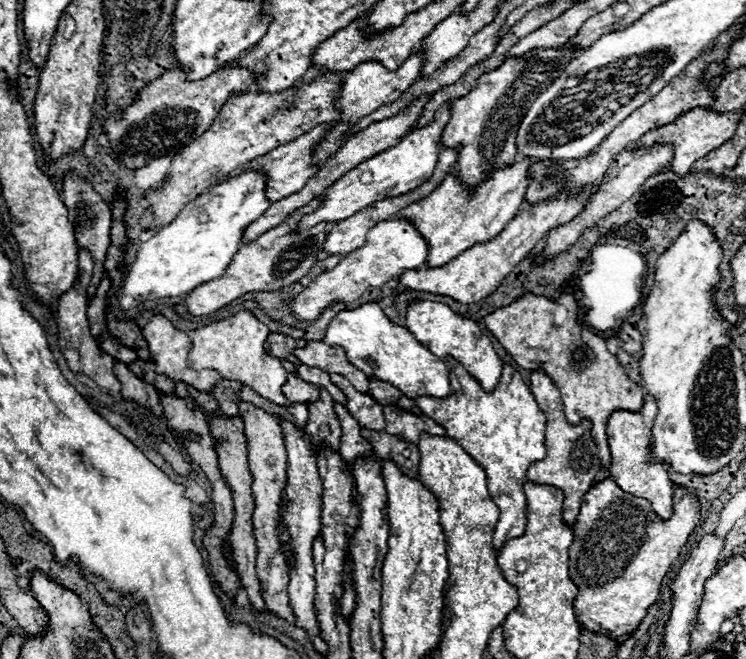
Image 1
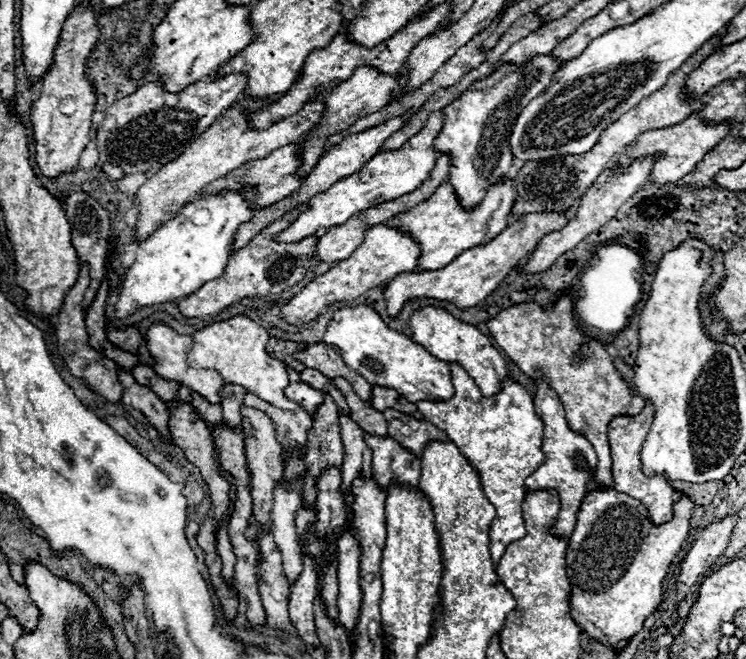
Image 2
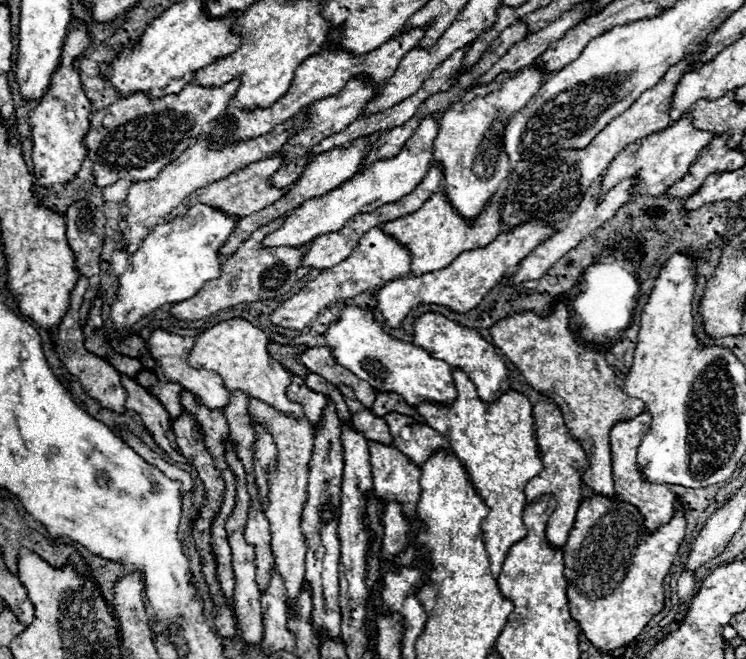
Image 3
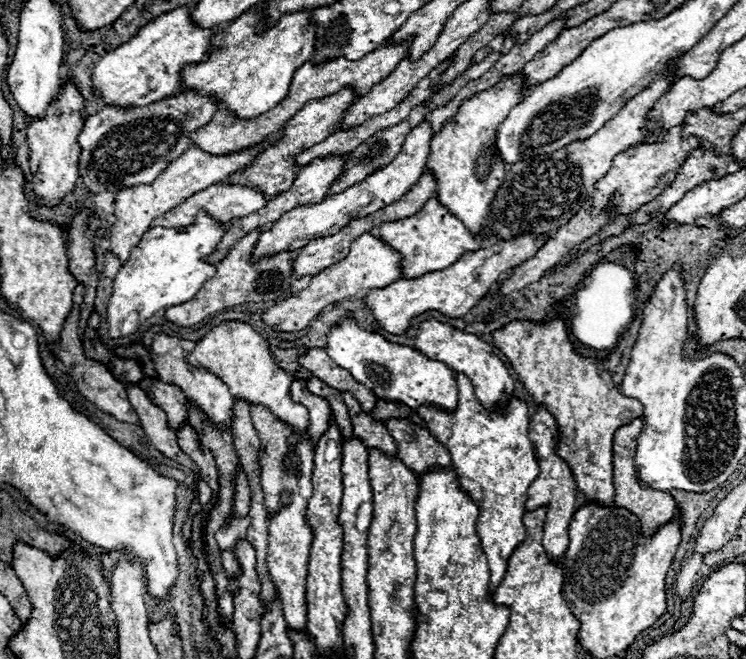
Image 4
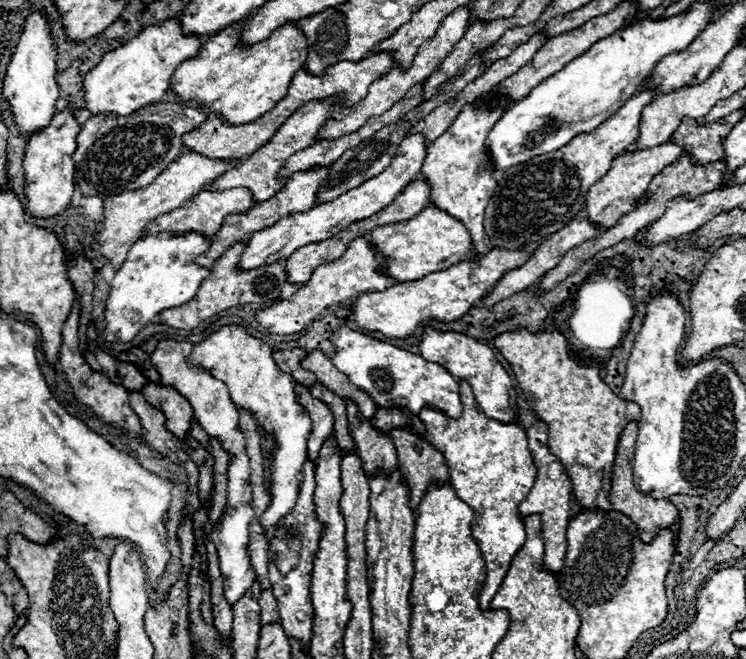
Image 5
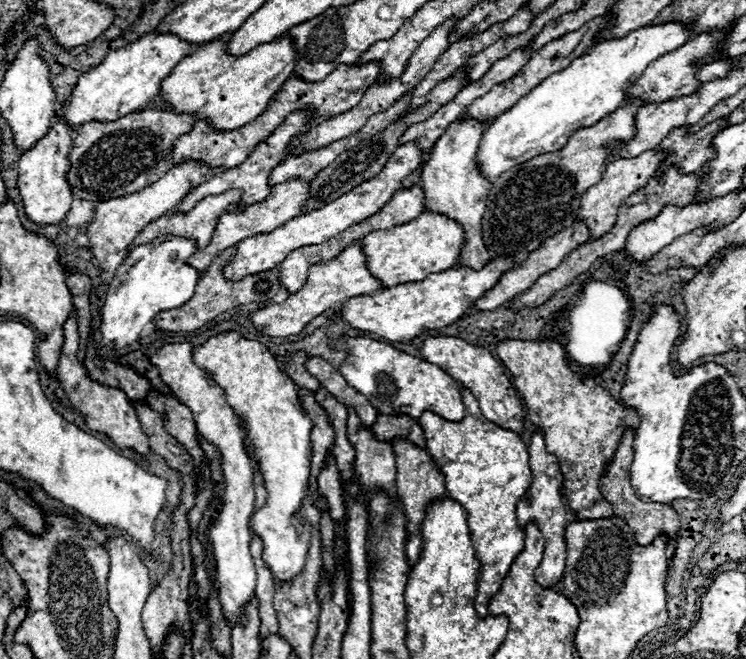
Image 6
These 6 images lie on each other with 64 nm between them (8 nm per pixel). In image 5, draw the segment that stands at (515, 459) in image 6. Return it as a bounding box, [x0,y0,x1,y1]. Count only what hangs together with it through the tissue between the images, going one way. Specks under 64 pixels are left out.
[418,380,538,610]

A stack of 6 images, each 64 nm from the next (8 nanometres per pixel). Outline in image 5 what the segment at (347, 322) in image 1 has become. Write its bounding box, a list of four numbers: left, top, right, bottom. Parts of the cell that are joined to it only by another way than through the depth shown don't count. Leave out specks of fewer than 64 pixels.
[330,326,462,418]

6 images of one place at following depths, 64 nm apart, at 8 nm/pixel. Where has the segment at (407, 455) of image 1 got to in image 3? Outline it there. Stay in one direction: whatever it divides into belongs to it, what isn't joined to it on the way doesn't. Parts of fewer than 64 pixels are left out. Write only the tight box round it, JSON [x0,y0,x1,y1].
[368,442,420,516]

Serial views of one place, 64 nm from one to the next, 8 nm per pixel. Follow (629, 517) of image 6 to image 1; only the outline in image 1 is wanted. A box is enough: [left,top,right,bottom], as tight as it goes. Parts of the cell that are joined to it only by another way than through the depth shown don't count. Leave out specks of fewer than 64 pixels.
[608,394,674,518]

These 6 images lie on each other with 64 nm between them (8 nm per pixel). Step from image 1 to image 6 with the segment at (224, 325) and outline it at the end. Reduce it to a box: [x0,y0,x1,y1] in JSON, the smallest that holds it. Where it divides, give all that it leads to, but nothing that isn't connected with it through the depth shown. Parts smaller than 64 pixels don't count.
[192,330,312,580]

